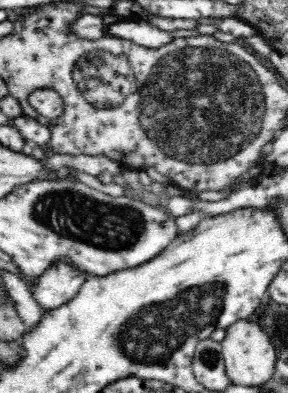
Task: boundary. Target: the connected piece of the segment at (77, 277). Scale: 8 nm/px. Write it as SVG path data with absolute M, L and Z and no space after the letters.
M61 259L38 278L32 296L44 312L56 310L71 301L87 279L84 272L79 272L76 266Z

